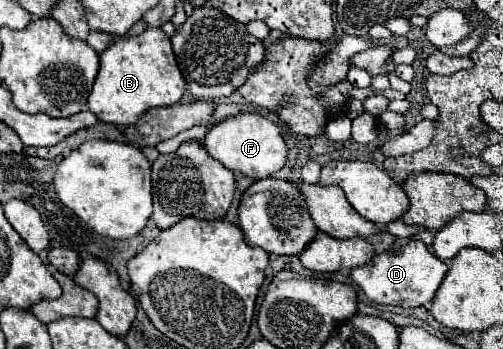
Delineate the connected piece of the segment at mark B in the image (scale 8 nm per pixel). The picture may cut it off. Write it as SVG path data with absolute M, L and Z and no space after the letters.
M147 27L135 37L115 37L99 57L101 67L87 103L99 121L131 125L151 107L169 107L179 103L185 91L185 79L177 67L171 41L159 27Z

